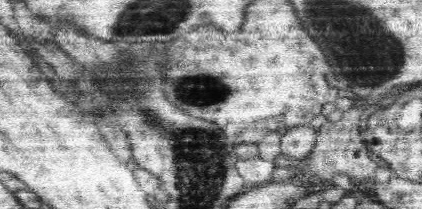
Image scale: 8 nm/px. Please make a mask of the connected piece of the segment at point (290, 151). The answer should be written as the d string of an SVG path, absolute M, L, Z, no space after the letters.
M308 126L288 128L281 138L281 155L291 161L305 159L317 143L318 131Z

